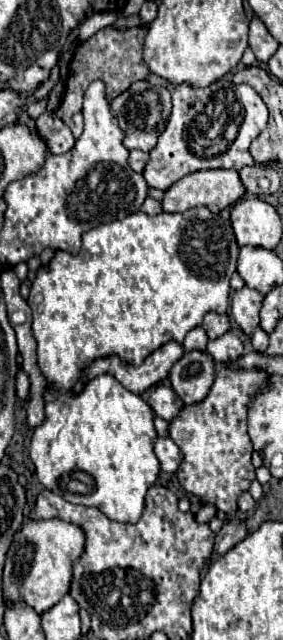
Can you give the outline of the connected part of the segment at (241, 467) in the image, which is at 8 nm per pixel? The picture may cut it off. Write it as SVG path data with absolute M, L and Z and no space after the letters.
M221 367L221 369L217 369L215 383L213 383L209 395L197 405L183 407L181 413L169 421L169 437L183 453L183 461L177 469L179 483L183 485L185 491L193 493L203 503L213 503L219 511L223 511L227 515L237 511L239 493L247 491L251 481L255 479L255 467L251 465L253 447L251 447L251 441L247 435L247 407L249 407L249 401L253 399L253 395L265 387L265 379L267 379L265 371L231 371L229 367Z

